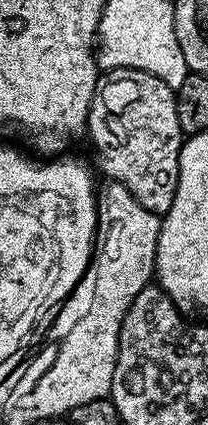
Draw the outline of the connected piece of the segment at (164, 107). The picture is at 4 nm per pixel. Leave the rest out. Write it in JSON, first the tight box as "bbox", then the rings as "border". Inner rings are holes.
{"bbox":[87,69,183,215],"border":[[[114,69],[106,72],[100,78],[97,95],[89,109],[87,133],[88,136],[93,136],[98,151],[105,156],[105,169],[110,173],[108,176],[127,187],[127,191],[131,191],[131,195],[135,195],[135,199],[139,199],[139,203],[147,207],[147,211],[164,215],[175,199],[179,179],[179,155],[183,144],[175,90],[167,87],[163,79],[147,71]]]}

